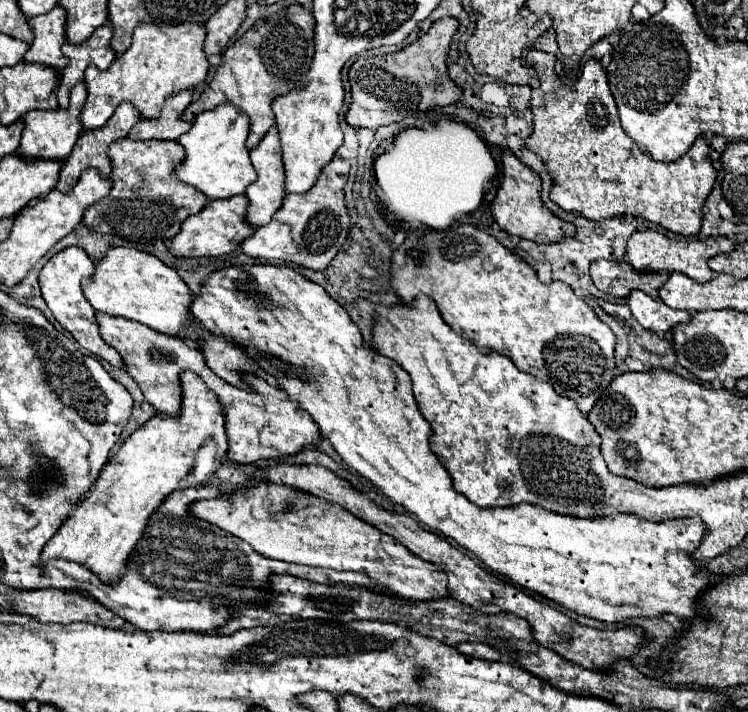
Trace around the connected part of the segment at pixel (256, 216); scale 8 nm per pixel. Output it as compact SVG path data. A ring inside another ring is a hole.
M273 126L263 140L251 150L251 160L257 170L257 182L247 186L247 198L249 198L249 212L247 212L247 222L255 228L265 226L273 214L281 208L283 198L285 198L285 170L283 170L283 158L281 158L281 142L279 142L279 130Z

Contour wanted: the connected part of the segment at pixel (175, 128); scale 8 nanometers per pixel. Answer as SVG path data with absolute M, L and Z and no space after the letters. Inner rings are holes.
M179 90L177 94L171 94L165 100L161 116L151 120L139 120L129 132L129 140L177 140L193 126L193 120L185 122L181 118L191 98L193 90Z

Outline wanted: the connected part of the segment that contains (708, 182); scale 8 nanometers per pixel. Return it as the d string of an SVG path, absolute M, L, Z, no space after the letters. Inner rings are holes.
M529 50L529 62L537 70L541 86L531 96L533 134L527 148L543 158L555 182L551 200L563 210L591 220L631 214L661 224L675 234L695 236L701 230L701 206L717 178L707 140L697 138L677 162L657 162L645 156L625 134L599 60L589 60L573 84L565 84L557 76L553 54Z

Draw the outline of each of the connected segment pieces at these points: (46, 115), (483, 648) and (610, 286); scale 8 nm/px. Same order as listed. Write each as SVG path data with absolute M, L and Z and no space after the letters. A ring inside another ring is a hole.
M79 82L73 90L71 90L71 104L67 110L29 110L23 116L25 122L25 130L21 136L21 146L19 152L25 158L49 158L49 160L65 160L77 138L83 132L83 126L79 122L79 114L85 106L85 98L87 98L87 90L85 90L85 82Z
M465 642L465 644L459 644L457 650L463 654L481 658L481 660L503 660L501 652L497 652L495 648L491 648L489 644L483 644L483 642Z
M595 260L589 274L601 292L609 292L617 298L627 298L631 290L643 290L651 298L657 298L657 290L669 278L667 270L637 272L625 260Z

